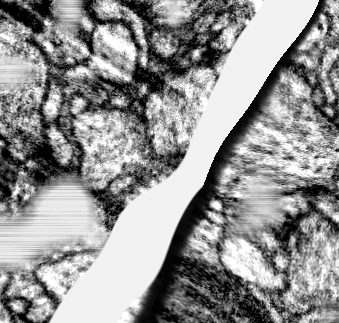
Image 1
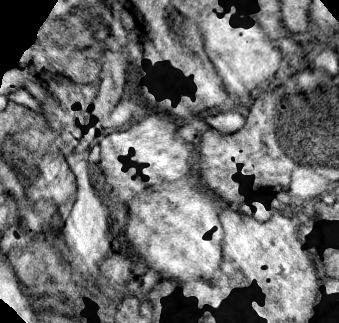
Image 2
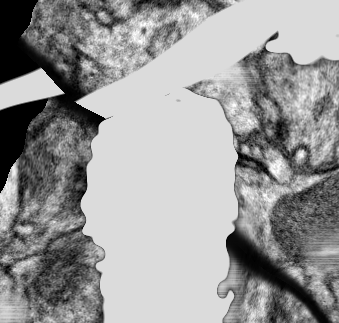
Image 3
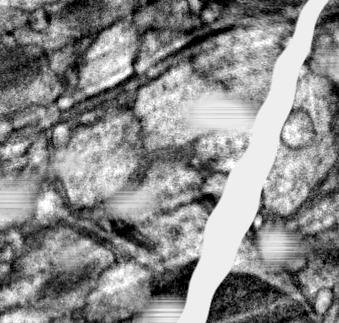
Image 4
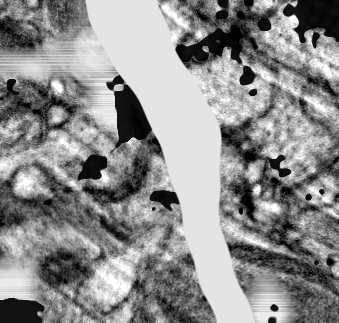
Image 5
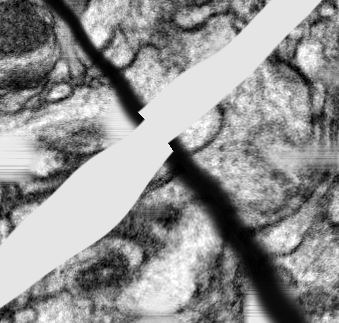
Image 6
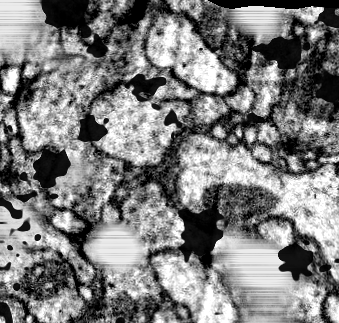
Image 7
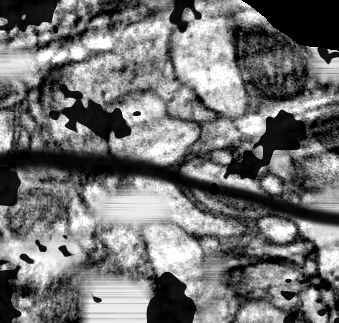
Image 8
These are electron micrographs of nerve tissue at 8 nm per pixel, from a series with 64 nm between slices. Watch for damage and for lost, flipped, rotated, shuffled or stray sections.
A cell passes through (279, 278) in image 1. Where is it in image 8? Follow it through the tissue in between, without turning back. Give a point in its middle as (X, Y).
(95, 195)

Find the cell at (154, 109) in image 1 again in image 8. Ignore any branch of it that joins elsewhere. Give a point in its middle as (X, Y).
(140, 137)

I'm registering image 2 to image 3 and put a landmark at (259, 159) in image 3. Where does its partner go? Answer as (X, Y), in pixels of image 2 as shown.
(284, 193)

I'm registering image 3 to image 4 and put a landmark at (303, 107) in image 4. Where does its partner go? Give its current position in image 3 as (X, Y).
(149, 35)

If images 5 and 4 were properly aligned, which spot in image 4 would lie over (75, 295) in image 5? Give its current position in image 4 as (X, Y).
(86, 302)

